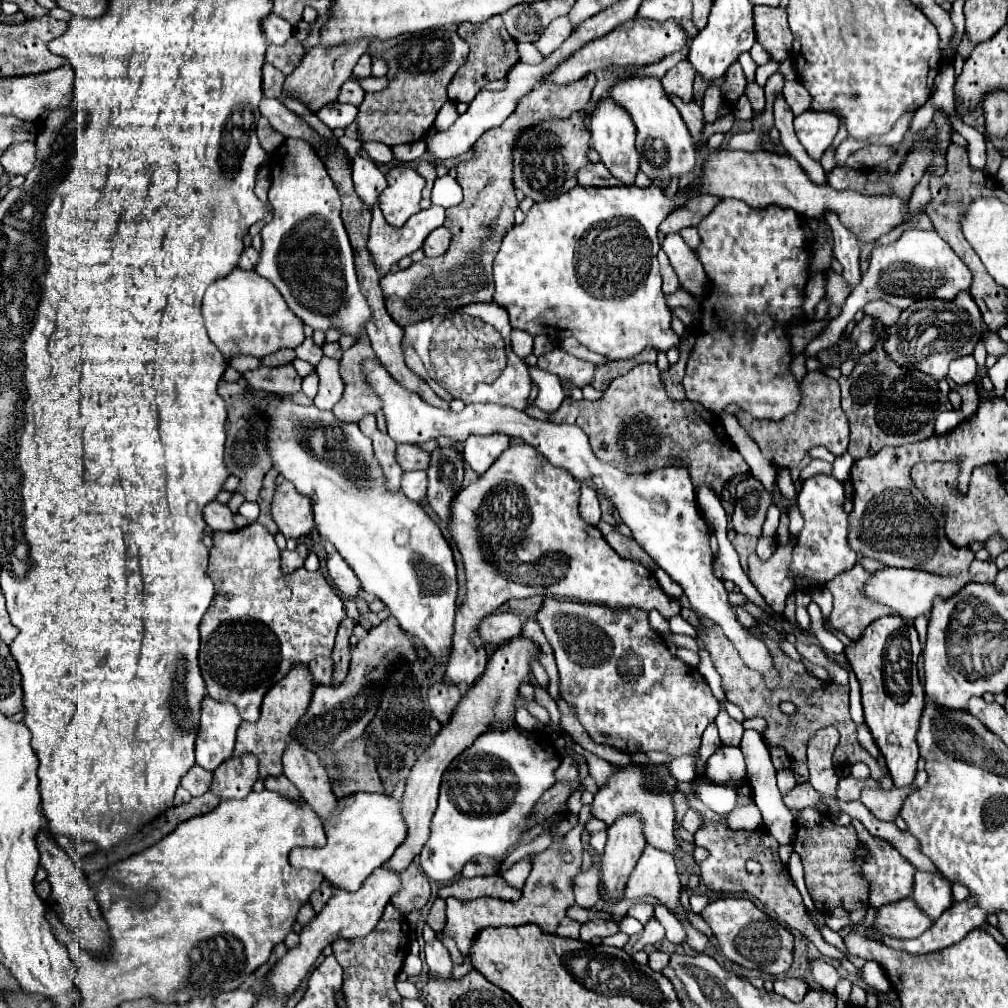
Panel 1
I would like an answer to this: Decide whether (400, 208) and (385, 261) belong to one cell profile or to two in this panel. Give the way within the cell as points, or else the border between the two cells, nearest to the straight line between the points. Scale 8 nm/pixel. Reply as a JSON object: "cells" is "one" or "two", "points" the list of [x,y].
{"cells":"two","points":[[378,202],[380,203],[380,209],[384,214],[385,220],[392,227],[401,227],[412,215],[418,214],[421,209]]}

